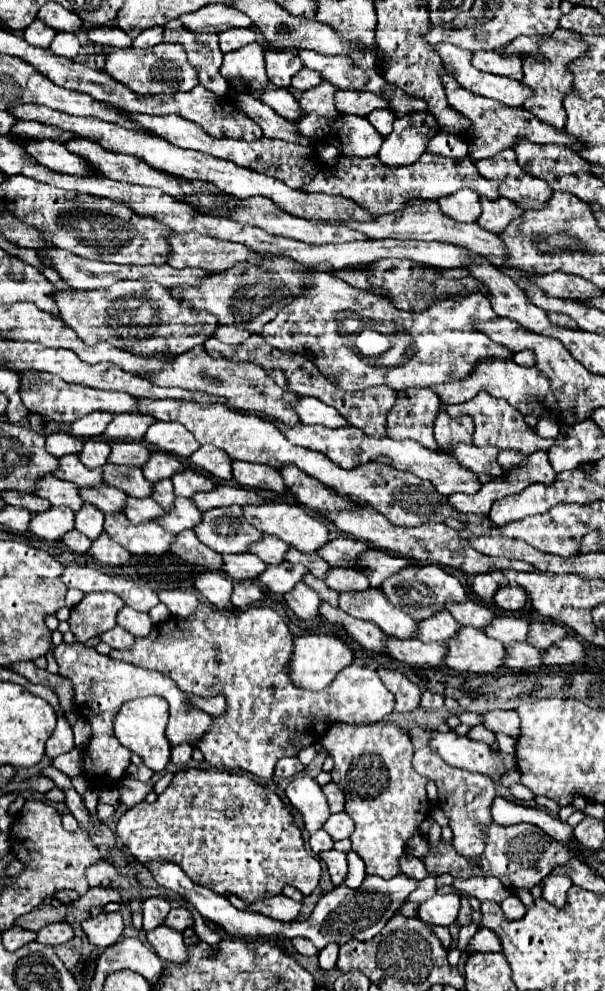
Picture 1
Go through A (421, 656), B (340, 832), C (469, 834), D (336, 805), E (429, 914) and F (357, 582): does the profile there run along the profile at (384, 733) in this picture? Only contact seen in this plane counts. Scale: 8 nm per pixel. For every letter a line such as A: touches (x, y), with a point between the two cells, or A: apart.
A: apart
B: touches (352, 821)
C: touches (412, 758)
D: touches (341, 792)
E: apart
F: apart

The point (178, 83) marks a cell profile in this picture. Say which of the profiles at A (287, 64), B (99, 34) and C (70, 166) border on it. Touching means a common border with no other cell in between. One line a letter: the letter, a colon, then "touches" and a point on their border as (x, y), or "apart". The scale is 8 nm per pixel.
A: apart
B: touches (121, 47)
C: apart

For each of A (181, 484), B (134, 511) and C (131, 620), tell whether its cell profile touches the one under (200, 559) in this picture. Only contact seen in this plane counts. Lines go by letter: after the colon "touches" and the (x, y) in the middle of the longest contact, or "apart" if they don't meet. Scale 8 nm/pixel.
A: apart
B: apart
C: apart

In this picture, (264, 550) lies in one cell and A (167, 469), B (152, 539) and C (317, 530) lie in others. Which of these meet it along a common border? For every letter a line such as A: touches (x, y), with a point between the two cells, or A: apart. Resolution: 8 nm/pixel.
A: apart
B: apart
C: touches (279, 538)

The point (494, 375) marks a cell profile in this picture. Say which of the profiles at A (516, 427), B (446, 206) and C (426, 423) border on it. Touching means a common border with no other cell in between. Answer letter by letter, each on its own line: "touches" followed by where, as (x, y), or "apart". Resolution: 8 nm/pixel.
A: touches (493, 396)
B: apart
C: touches (436, 394)

